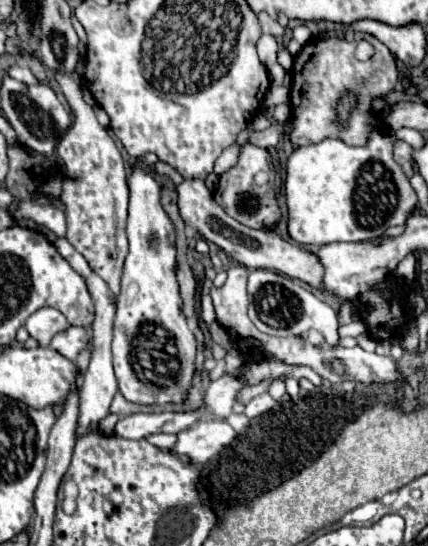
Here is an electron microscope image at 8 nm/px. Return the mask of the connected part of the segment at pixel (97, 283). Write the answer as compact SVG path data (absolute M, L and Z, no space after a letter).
M56 240L56 248L58 252L70 262L70 266L76 270L81 276L86 278L86 284L88 284L88 290L92 294L92 300L96 304L96 320L92 324L92 356L90 356L90 364L84 372L84 384L80 388L80 414L78 414L78 426L76 426L76 438L84 436L84 434L90 434L90 432L96 432L96 424L108 416L108 410L110 410L110 402L114 398L114 394L118 392L118 384L116 384L116 376L114 376L114 370L112 370L112 352L110 352L110 342L112 342L112 326L114 326L114 316L116 316L116 302L114 302L114 294L110 292L108 284L92 272L90 266L86 262L85 258L76 252L72 248L72 244L68 240Z

